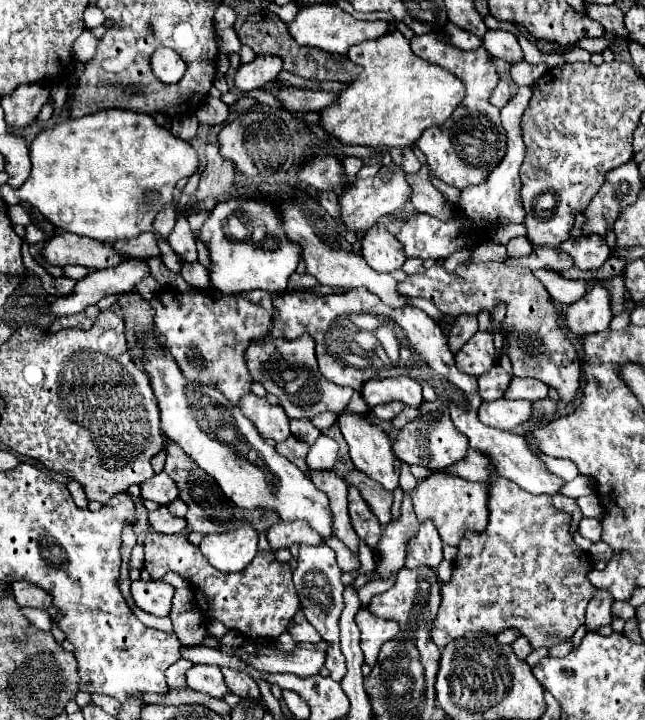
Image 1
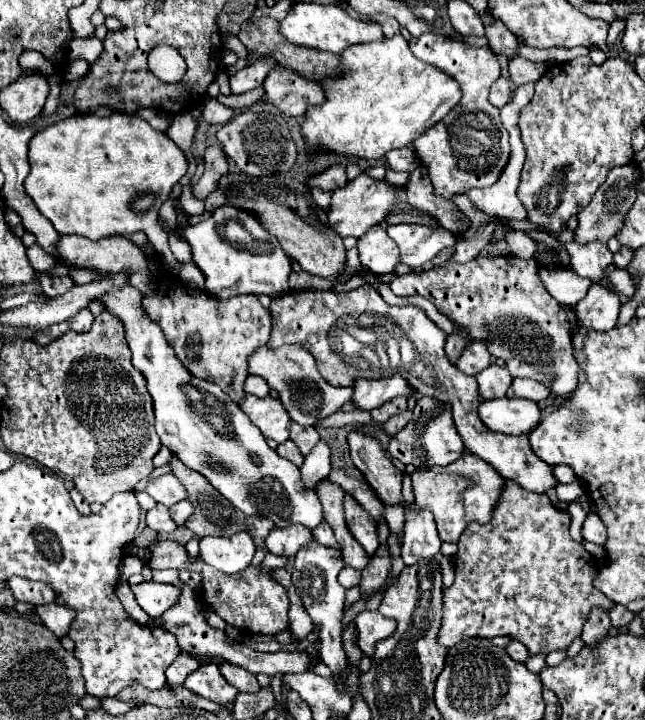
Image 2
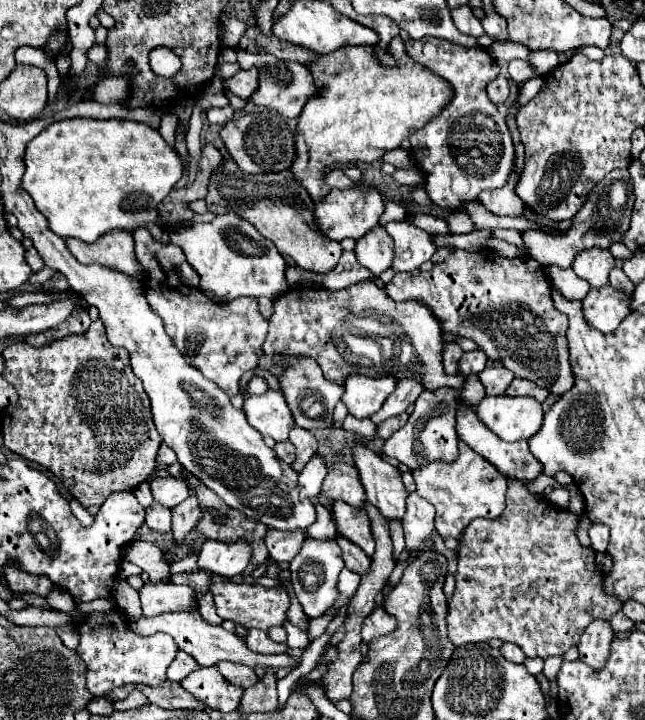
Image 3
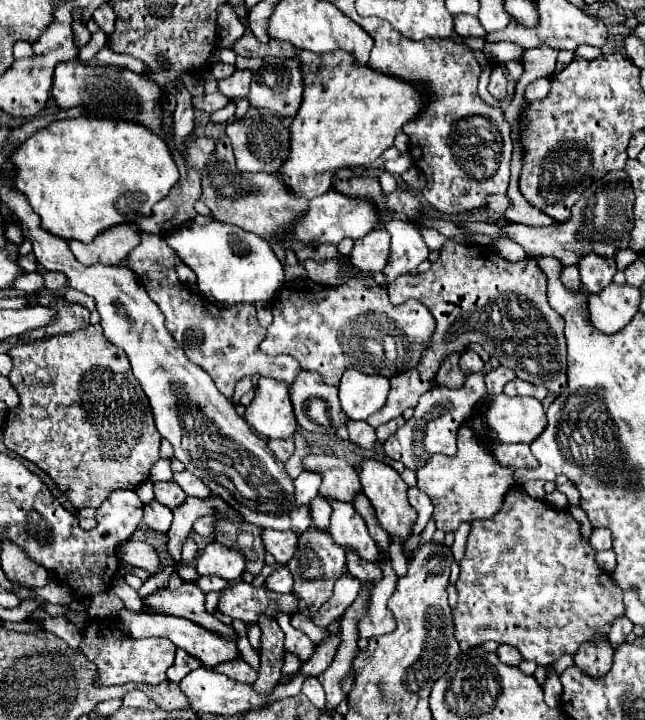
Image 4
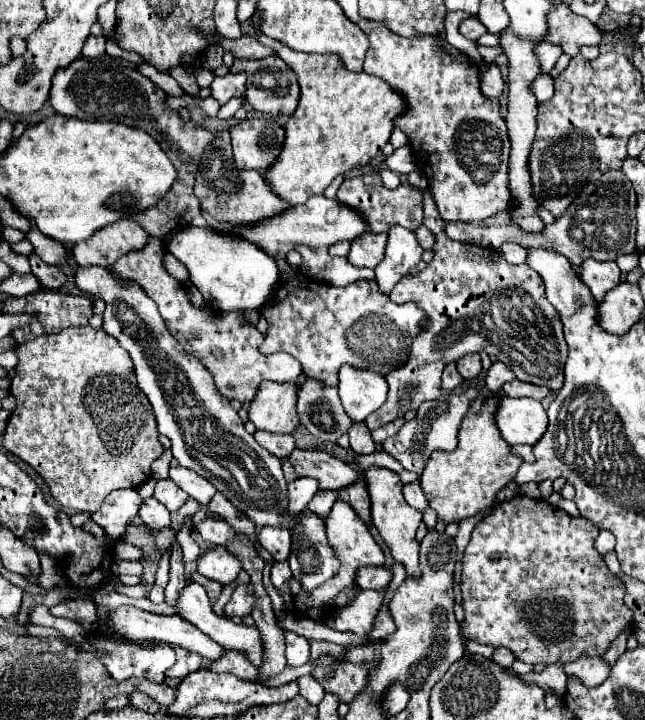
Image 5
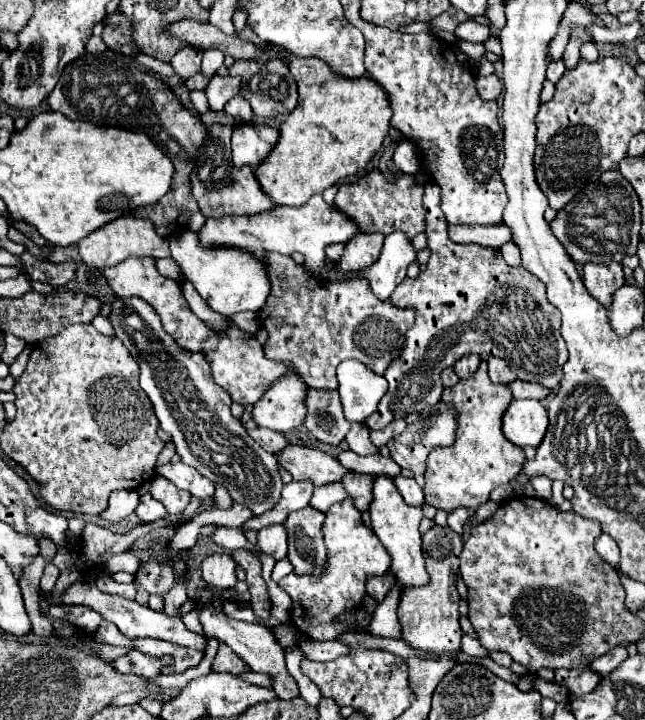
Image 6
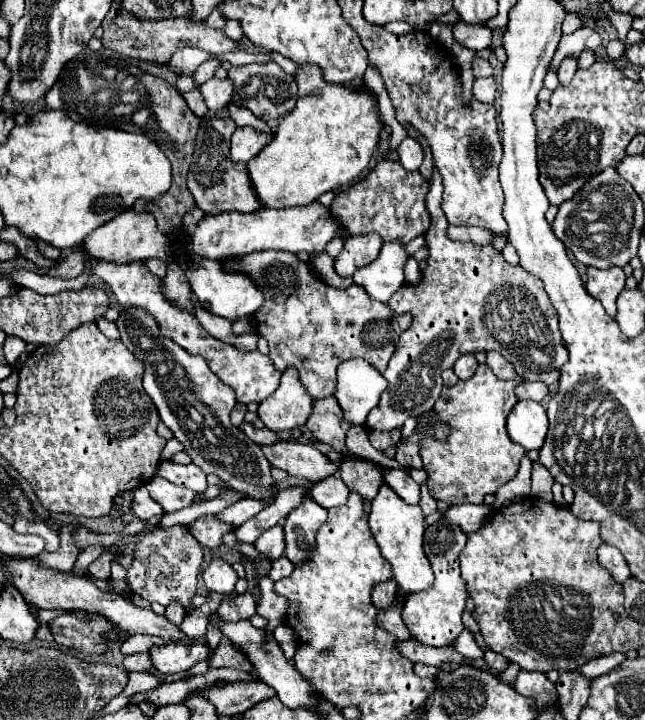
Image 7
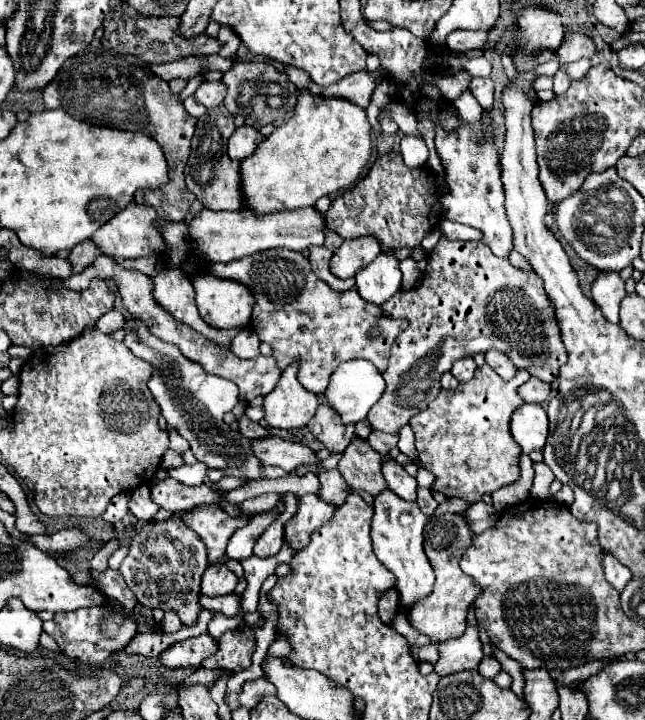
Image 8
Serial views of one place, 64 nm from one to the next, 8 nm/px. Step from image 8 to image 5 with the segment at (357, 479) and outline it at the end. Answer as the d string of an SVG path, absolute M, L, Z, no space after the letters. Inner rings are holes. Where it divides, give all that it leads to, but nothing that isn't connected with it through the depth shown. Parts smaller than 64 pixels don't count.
M358 480L356 484L352 484L352 488L348 488L346 494L348 494L348 502L356 510L356 514L364 522L370 522L370 496L366 490L366 482Z

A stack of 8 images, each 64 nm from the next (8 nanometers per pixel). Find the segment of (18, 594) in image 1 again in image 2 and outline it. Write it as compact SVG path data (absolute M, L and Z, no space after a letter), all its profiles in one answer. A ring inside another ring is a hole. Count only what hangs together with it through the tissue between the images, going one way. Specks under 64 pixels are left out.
M12 576L8 580L8 586L14 592L14 598L18 602L28 602L28 604L38 606L38 604L50 604L56 598L52 588L48 588L48 584L44 584L44 582L32 582L32 580L24 580L20 576Z

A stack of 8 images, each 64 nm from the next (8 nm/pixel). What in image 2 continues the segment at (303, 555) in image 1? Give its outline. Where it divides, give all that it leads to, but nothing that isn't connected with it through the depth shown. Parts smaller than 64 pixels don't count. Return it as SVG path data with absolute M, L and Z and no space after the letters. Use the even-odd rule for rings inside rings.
M308 542L300 548L294 560L292 570L292 582L296 586L296 592L310 614L314 624L320 624L320 660L334 672L334 676L340 676L346 664L346 654L342 648L340 638L340 620L342 620L342 608L344 608L344 594L346 590L338 584L338 572L344 568L344 562L340 558L340 552L336 548L322 546L318 542Z

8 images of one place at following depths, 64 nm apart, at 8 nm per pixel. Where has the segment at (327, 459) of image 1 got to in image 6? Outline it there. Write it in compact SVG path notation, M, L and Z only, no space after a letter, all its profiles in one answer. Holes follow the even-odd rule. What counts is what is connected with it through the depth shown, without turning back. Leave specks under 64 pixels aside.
M302 480L302 482L290 482L290 484L284 484L282 488L282 494L280 494L280 502L276 504L276 508L272 512L264 512L264 516L252 516L244 526L242 530L262 530L270 524L282 524L290 512L294 510L300 510L304 506L308 506L310 502L310 496L312 496L312 482L308 480Z

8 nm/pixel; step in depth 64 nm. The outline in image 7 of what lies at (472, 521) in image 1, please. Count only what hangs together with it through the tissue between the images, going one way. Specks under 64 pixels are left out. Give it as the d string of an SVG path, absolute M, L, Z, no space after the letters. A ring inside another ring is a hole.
M485 363L480 364L470 380L458 382L452 388L442 388L432 412L418 418L418 430L434 426L432 414L450 430L444 440L436 440L428 434L420 440L420 456L428 472L428 490L434 500L444 500L448 506L464 502L482 504L486 494L494 494L516 476L518 462L526 450L510 440L506 416L518 402L514 388L522 382L524 378L520 376L510 382L498 380Z

